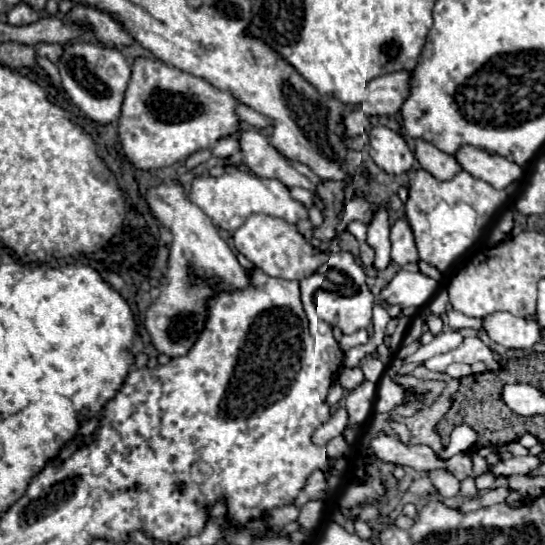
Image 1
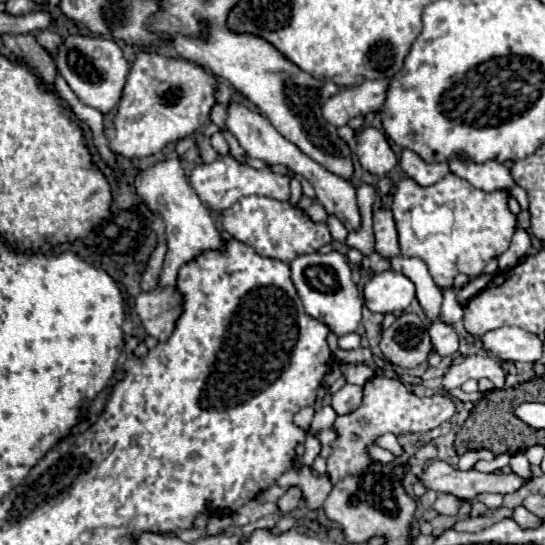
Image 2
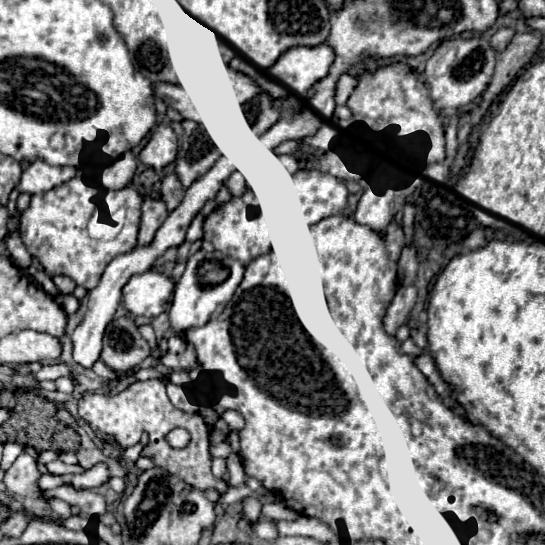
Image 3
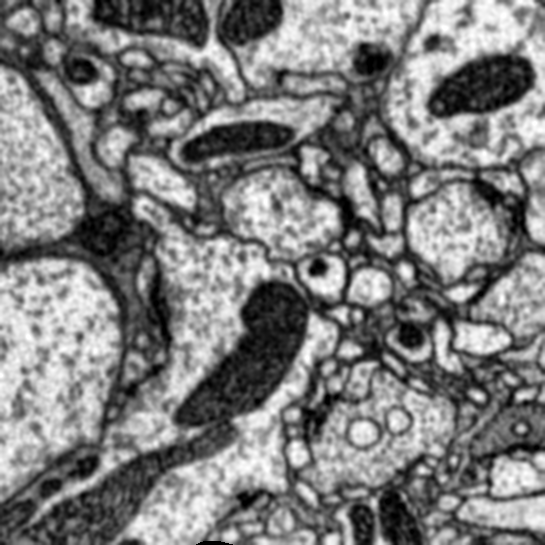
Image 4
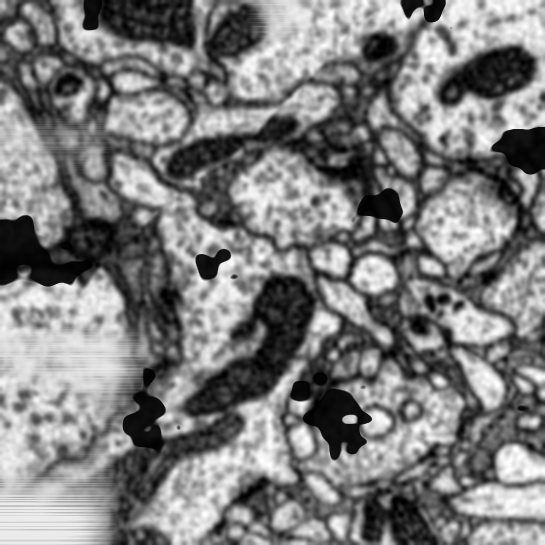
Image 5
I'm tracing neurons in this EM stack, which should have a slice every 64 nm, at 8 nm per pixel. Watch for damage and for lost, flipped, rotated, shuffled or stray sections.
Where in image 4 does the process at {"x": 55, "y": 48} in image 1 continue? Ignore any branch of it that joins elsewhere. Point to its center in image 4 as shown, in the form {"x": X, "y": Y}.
{"x": 53, "y": 52}

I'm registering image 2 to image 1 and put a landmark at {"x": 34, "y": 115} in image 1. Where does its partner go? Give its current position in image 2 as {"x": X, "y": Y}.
{"x": 31, "y": 102}

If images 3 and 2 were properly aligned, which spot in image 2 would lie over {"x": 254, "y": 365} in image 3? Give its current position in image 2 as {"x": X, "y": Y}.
{"x": 278, "y": 362}

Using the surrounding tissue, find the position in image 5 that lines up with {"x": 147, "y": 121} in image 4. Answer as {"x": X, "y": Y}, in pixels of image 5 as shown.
{"x": 138, "y": 131}

